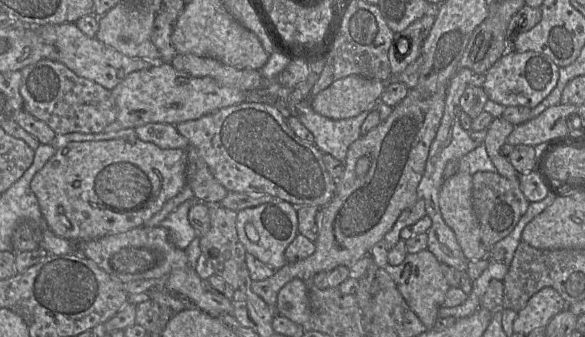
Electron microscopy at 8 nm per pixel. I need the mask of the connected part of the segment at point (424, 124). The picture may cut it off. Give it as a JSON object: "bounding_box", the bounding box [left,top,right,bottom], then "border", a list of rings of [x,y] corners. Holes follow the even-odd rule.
{"bounding_box":[251,85,448,308],"border":[[[444,85],[435,91],[425,91],[417,87],[409,89],[407,96],[392,108],[390,115],[380,125],[349,146],[344,161],[344,172],[336,182],[335,194],[322,207],[322,220],[315,241],[315,252],[305,259],[287,263],[265,280],[251,283],[252,291],[261,297],[270,308],[275,308],[279,290],[292,279],[299,278],[310,283],[311,279],[319,272],[330,271],[337,266],[350,268],[360,258],[369,254],[372,247],[382,241],[393,228],[401,213],[419,199],[417,188],[425,171],[431,143],[443,116],[447,88],[448,86]],[[363,156],[371,158],[371,167],[364,177],[359,177],[356,174],[356,164]]]}

